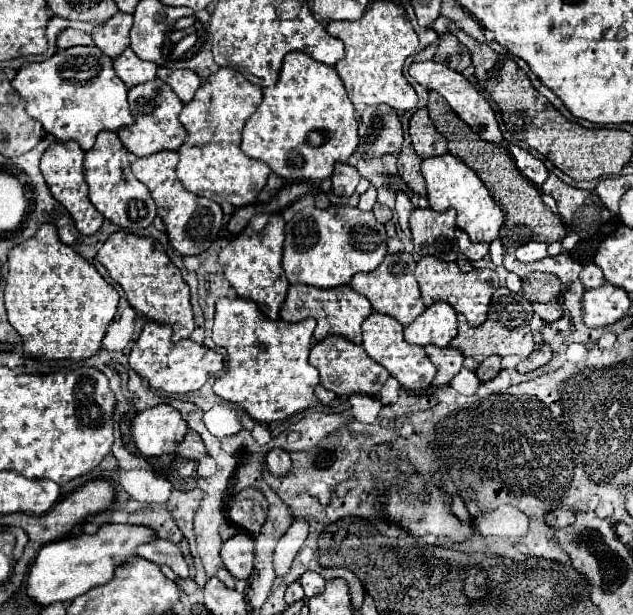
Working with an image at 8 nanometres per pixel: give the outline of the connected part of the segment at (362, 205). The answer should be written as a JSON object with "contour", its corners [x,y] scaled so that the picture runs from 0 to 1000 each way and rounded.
{"contour":[[[583,304],[573,317],[570,317],[570,327],[564,333],[564,340],[570,343],[586,343],[586,337],[592,333],[592,320],[596,320],[596,311],[589,304]]]}

